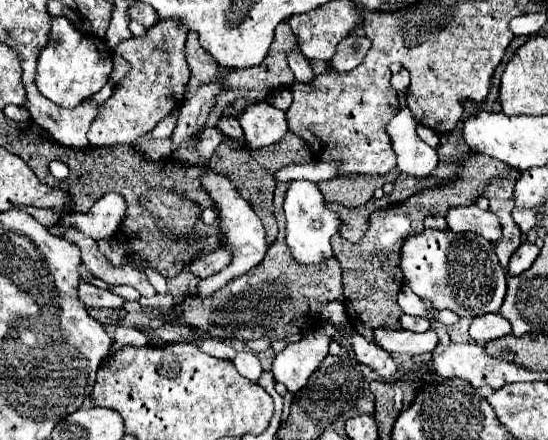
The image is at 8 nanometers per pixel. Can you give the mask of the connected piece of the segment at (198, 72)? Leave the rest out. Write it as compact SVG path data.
M188 33L186 61L190 65L190 75L194 75L194 79L196 79L196 89L186 89L186 97L196 93L200 85L216 81L220 77L220 65L214 61L214 57L210 57L210 53L206 53L202 49L196 33Z

